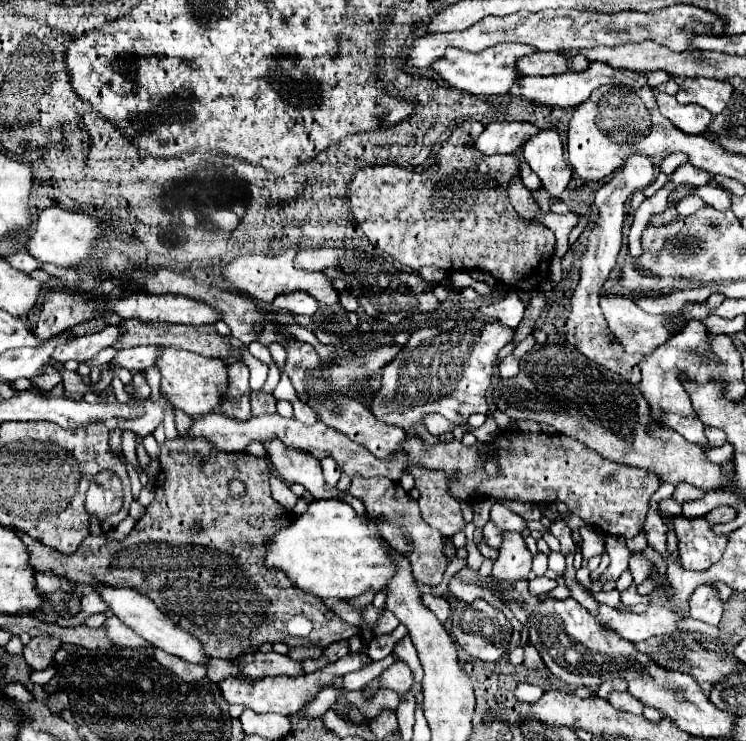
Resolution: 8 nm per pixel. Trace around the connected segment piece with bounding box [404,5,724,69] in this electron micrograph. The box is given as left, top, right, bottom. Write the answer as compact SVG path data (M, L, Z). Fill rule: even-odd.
M672 5L658 11L638 13L638 11L622 11L622 13L598 13L598 11L576 11L576 9L546 9L540 13L512 13L508 17L484 17L472 27L454 33L432 33L424 37L416 37L410 43L408 57L404 59L406 67L424 69L430 61L444 55L444 47L456 45L468 51L482 51L488 45L496 45L502 41L514 43L528 43L538 51L556 51L556 49L582 49L582 47L596 47L596 45L624 45L624 43L638 43L644 39L652 39L660 45L666 45L672 51L690 51L692 35L684 31L688 21L702 21L712 23L712 31L722 35L724 25L722 21L704 9L694 5Z

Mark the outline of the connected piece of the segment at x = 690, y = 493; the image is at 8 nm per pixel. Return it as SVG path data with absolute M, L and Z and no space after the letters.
M680 483L680 485L676 485L676 491L674 491L674 501L676 503L680 503L680 505L684 505L686 501L694 501L694 499L700 499L702 495L706 495L708 491L704 491L704 489L692 489L692 485L684 485L684 483Z

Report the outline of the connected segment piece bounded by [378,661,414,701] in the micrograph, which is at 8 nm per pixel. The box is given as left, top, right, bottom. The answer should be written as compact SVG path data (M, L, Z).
M396 661L392 667L388 667L388 669L378 677L378 681L380 681L380 687L386 687L386 689L392 689L394 693L398 693L400 701L406 699L410 687L412 687L412 683L414 683L412 671L410 671L408 665L402 663L402 661Z

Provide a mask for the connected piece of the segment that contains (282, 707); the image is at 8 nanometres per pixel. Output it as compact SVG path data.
M350 653L350 655L338 659L336 663L328 665L326 669L308 673L304 677L266 677L266 679L260 679L260 681L254 681L254 683L228 677L218 685L220 685L220 691L222 691L224 699L230 705L240 703L240 705L246 705L248 709L254 709L256 713L274 711L274 713L282 713L282 715L292 715L292 713L298 713L302 707L306 707L312 701L312 697L316 697L320 693L320 685L332 685L336 677L344 677L350 671L360 671L360 669L368 667L370 663L372 663L372 659L368 655L364 655L364 653L352 655Z

